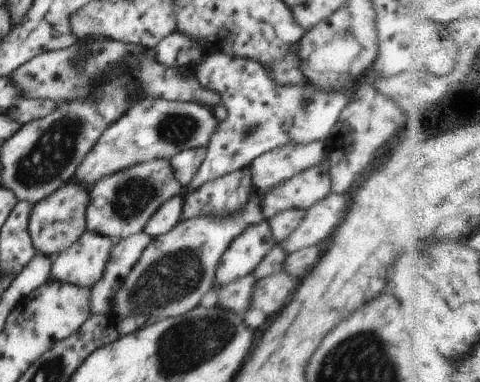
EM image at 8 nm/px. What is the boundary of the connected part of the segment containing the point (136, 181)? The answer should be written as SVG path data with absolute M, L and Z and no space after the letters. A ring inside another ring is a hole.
M157 159L123 169L97 181L90 190L91 199L86 209L86 230L119 241L145 228L146 222L165 202L182 194L184 188L174 177L171 160Z

